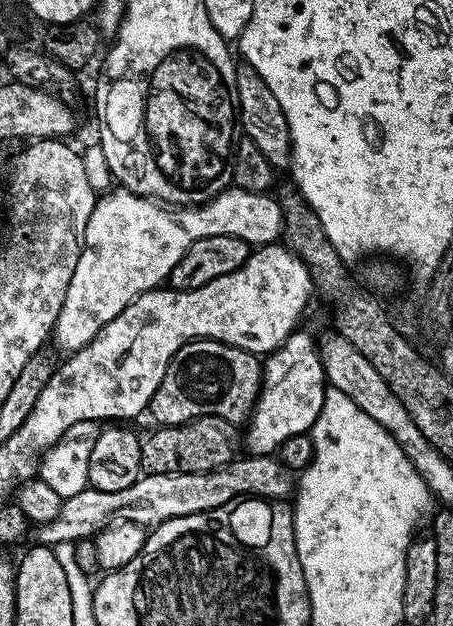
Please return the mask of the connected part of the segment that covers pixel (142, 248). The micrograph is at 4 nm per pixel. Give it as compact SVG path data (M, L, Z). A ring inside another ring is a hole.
M116 187L105 192L96 202L96 210L86 223L86 231L82 238L78 267L74 267L74 275L70 279L70 287L66 291L66 299L62 303L62 311L56 320L54 342L64 355L74 355L84 349L86 343L94 339L134 299L152 289L161 288L168 276L174 271L176 264L186 255L186 251L198 239L206 239L210 235L234 235L242 239L249 247L275 245L281 240L284 231L284 212L279 200L268 193L251 193L235 187L229 187L217 195L213 201L195 207L165 207L151 197L140 197L126 188Z

